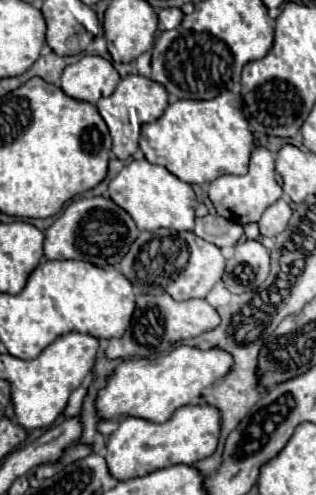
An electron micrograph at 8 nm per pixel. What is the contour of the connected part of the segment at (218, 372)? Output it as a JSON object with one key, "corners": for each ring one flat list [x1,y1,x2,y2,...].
{"corners":[[179,345,169,355,157,359,123,361,109,377,107,387,97,397,99,417,111,419,113,415,133,415,153,423,165,423,179,407,189,405,201,397,205,387,217,379,223,379,231,367,233,357,225,349,213,347,203,351,189,345]]}

